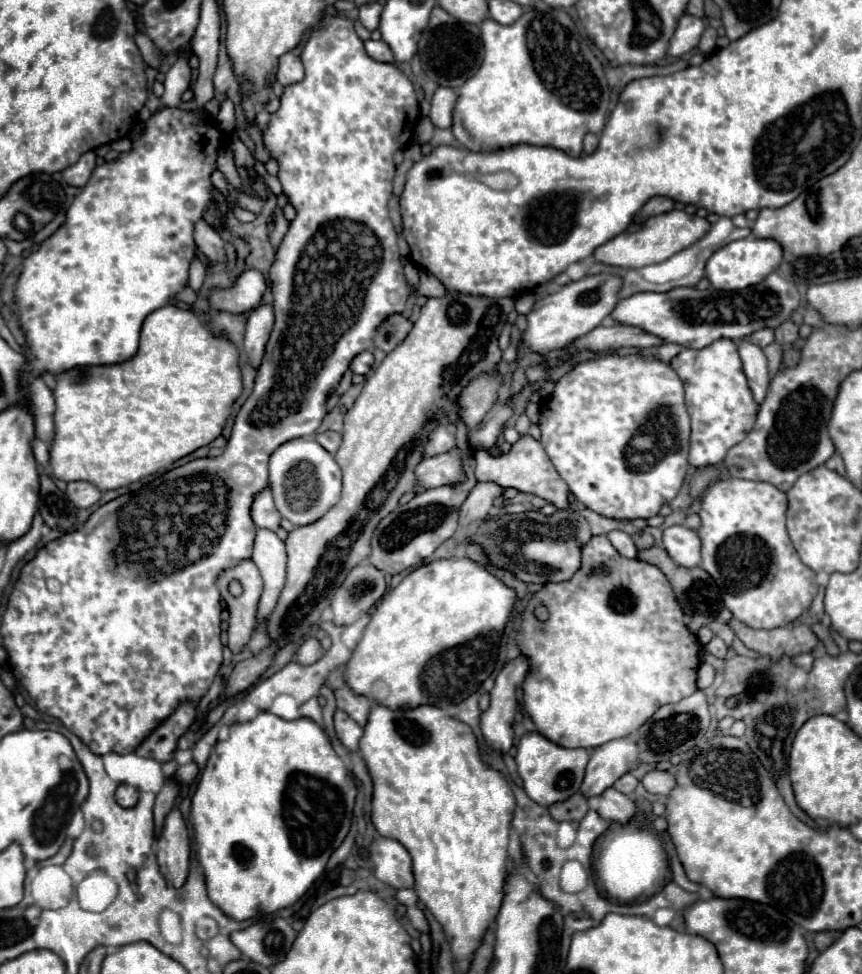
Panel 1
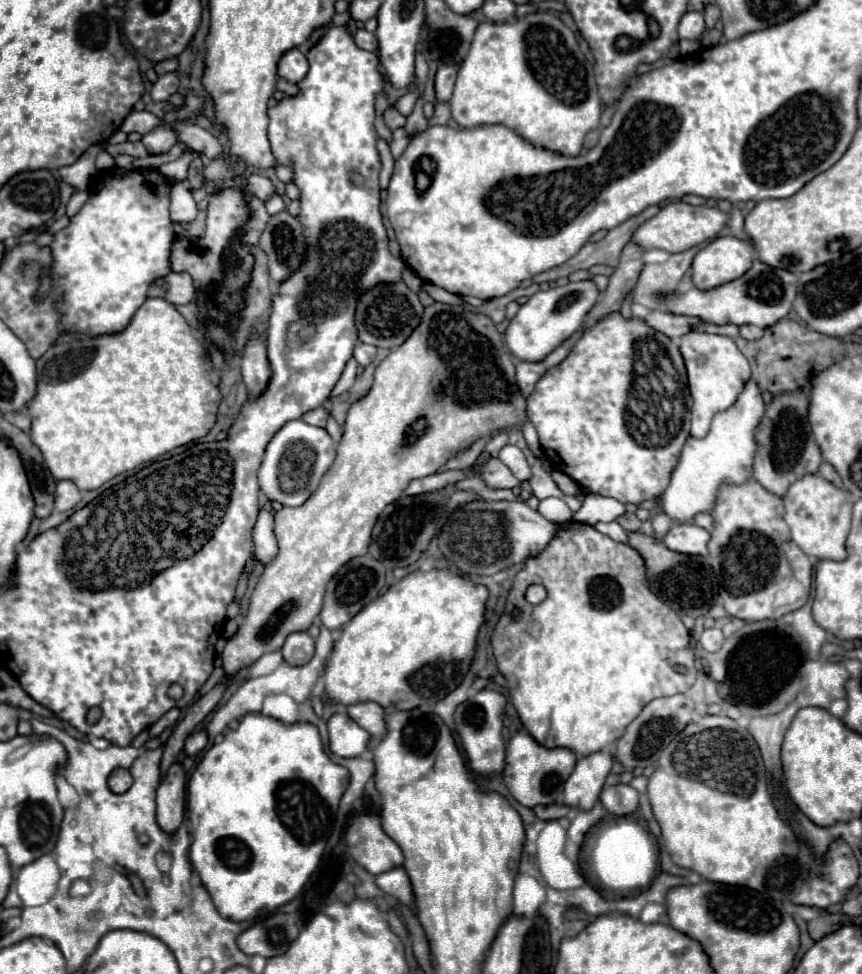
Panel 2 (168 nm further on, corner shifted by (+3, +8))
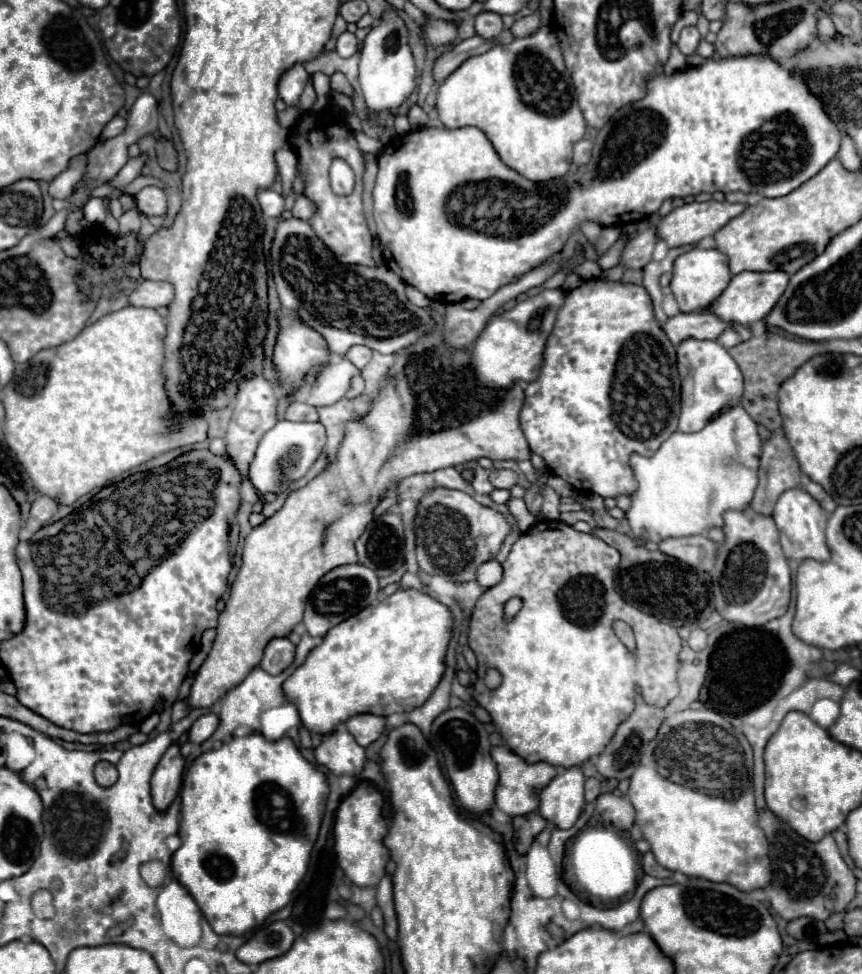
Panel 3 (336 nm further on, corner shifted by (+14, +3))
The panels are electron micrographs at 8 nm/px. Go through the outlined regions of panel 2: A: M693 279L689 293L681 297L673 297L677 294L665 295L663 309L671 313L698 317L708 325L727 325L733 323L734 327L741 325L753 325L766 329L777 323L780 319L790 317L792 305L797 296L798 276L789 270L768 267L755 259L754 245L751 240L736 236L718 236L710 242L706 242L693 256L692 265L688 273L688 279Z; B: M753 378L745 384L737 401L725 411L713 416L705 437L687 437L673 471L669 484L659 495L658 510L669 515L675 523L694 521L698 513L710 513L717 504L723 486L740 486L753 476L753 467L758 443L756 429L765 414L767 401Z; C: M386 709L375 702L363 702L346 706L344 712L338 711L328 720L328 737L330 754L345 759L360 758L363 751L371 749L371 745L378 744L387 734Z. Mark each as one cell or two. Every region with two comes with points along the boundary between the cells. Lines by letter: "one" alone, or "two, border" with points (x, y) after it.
A: two, border (755, 259), (741, 276), (724, 284), (709, 290), (690, 287)
B: one
C: two, border (345, 710), (369, 735), (371, 744)

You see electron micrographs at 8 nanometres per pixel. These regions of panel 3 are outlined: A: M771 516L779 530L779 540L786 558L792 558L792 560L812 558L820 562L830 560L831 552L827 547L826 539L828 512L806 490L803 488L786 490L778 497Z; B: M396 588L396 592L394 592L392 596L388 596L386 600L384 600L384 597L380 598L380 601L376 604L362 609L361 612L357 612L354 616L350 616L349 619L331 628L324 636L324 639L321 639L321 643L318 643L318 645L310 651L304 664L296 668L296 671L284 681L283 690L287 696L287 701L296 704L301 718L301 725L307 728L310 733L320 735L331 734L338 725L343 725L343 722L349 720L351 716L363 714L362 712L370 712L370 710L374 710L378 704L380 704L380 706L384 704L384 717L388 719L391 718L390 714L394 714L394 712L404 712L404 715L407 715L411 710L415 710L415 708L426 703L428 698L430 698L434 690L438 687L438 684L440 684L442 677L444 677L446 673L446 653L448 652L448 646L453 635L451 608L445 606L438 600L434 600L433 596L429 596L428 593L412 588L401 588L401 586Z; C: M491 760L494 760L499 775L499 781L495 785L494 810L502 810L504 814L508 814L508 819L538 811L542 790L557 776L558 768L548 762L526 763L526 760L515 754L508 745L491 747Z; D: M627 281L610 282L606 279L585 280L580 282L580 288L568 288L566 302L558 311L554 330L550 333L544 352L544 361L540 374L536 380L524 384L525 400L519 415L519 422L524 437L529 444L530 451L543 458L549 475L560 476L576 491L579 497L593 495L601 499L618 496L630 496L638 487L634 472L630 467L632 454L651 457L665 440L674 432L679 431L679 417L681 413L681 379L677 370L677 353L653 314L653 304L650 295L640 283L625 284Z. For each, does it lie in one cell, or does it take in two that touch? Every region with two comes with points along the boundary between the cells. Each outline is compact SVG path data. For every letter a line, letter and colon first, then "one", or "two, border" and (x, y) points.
A: one
B: one
C: one
D: one

